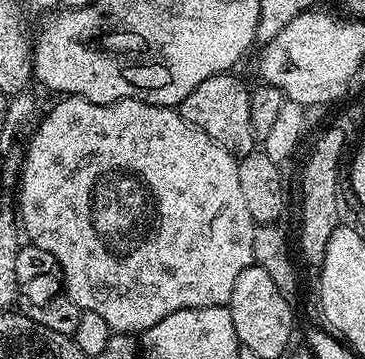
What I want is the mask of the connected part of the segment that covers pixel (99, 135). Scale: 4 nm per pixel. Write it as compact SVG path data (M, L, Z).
M69 95L55 101L58 102L47 111L46 118L31 135L26 161L24 157L21 162L17 208L20 210L21 228L25 236L26 233L30 236L27 237L29 244L44 247L44 251L50 252L52 259L58 261L57 272L62 273L62 281L66 284L65 296L70 297L72 303L79 305L83 311L96 311L96 315L103 317L104 323L108 323L110 330L118 335L140 335L176 311L229 306L232 287L236 287L240 271L254 264L252 239L256 228L256 222L244 204L235 154L229 153L220 143L204 135L204 131L185 121L174 107L150 105L147 101L133 99L111 105L93 105L83 97Z

